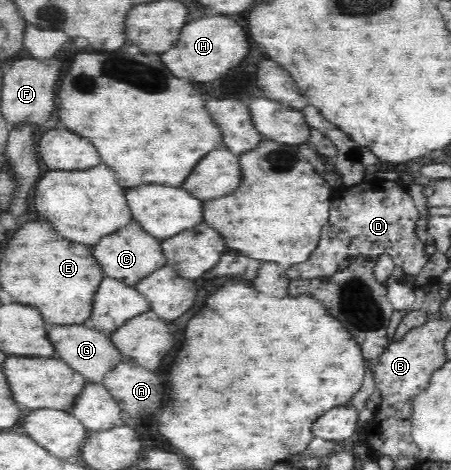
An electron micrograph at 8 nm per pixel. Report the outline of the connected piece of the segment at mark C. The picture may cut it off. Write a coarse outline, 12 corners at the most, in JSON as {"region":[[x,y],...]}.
{"region":[[132,220],[92,246],[106,276],[132,287],[166,264]]}

